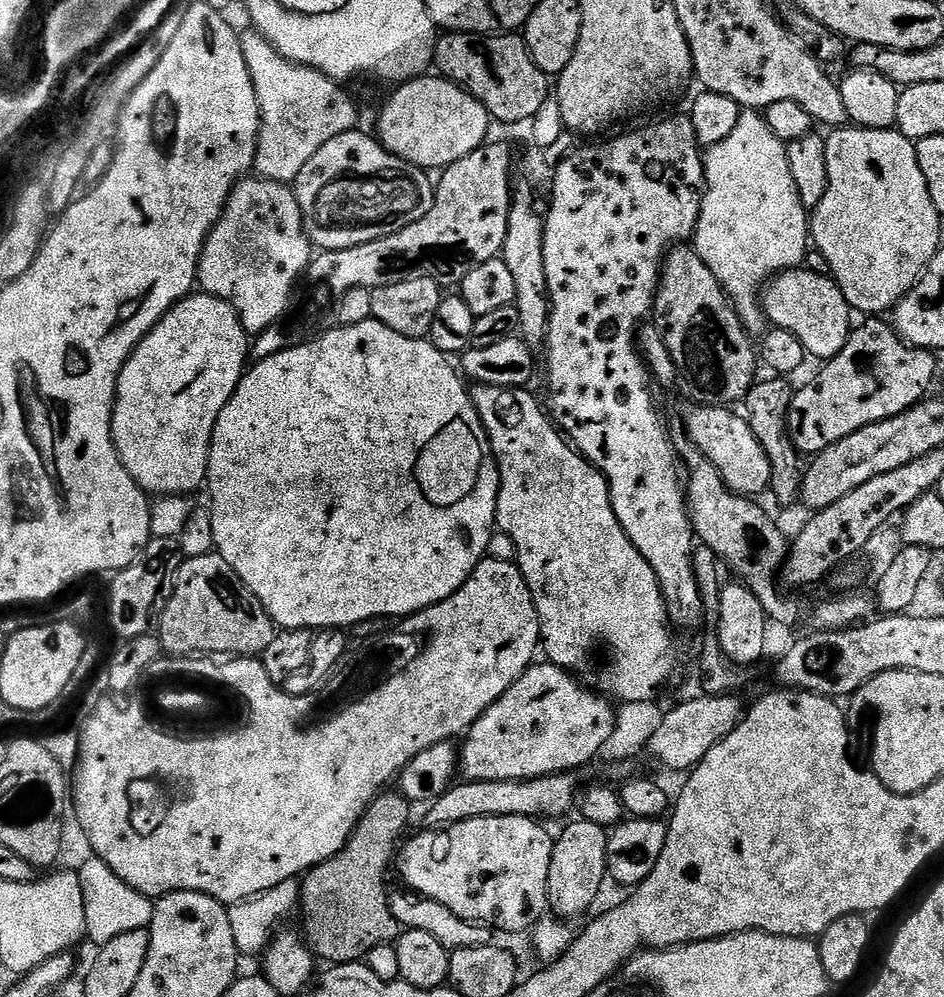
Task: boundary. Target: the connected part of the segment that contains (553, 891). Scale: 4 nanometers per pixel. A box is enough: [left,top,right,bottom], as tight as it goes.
[548,818,609,922]

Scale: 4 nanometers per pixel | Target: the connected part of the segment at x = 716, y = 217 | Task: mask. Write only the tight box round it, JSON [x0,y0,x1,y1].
[694,111,810,334]

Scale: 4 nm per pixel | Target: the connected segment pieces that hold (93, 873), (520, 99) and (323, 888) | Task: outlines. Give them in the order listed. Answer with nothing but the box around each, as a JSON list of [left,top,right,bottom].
[[77,856,155,947],[434,32,550,124],[298,790,410,965]]

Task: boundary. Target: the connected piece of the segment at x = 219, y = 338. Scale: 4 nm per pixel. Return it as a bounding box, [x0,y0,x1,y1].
[112,295,250,498]

